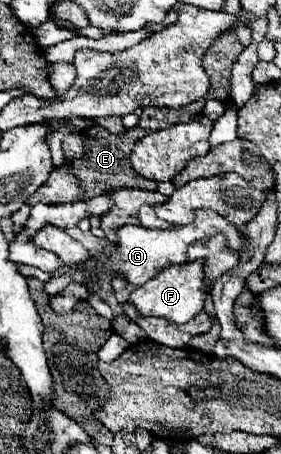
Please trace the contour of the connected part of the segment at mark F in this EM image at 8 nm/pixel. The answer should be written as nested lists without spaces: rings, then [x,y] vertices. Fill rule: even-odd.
[[[196,260],[196,262],[186,262],[186,264],[170,264],[166,268],[162,268],[152,280],[148,280],[144,286],[132,290],[128,302],[136,308],[136,312],[140,316],[158,316],[158,318],[166,318],[174,324],[186,324],[188,320],[192,320],[204,304],[204,260]]]

